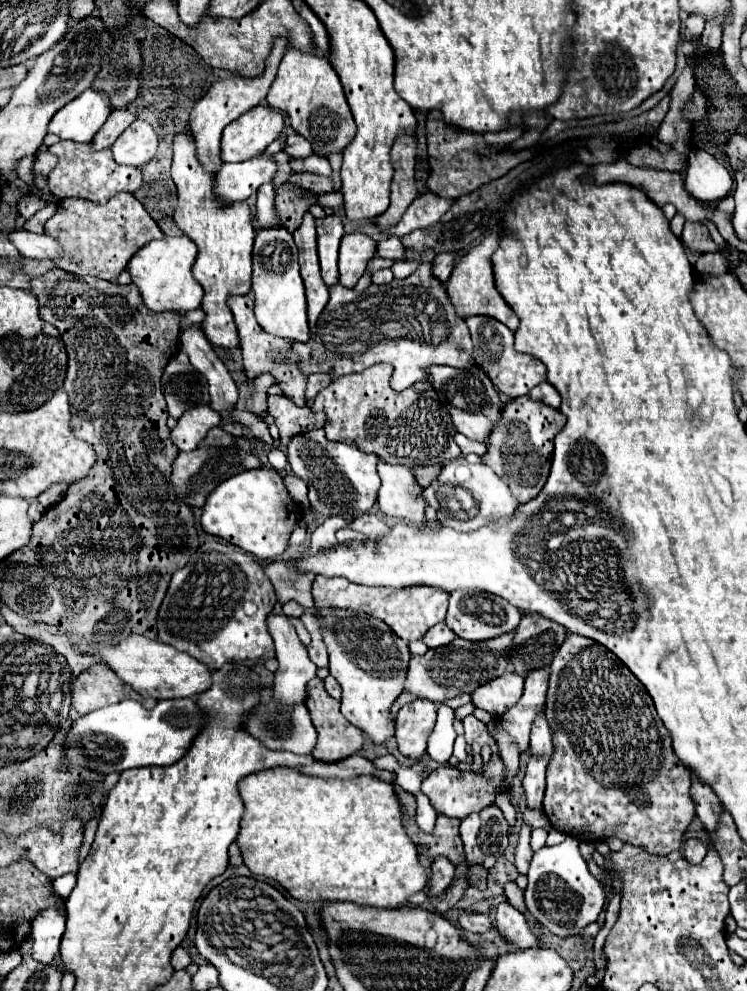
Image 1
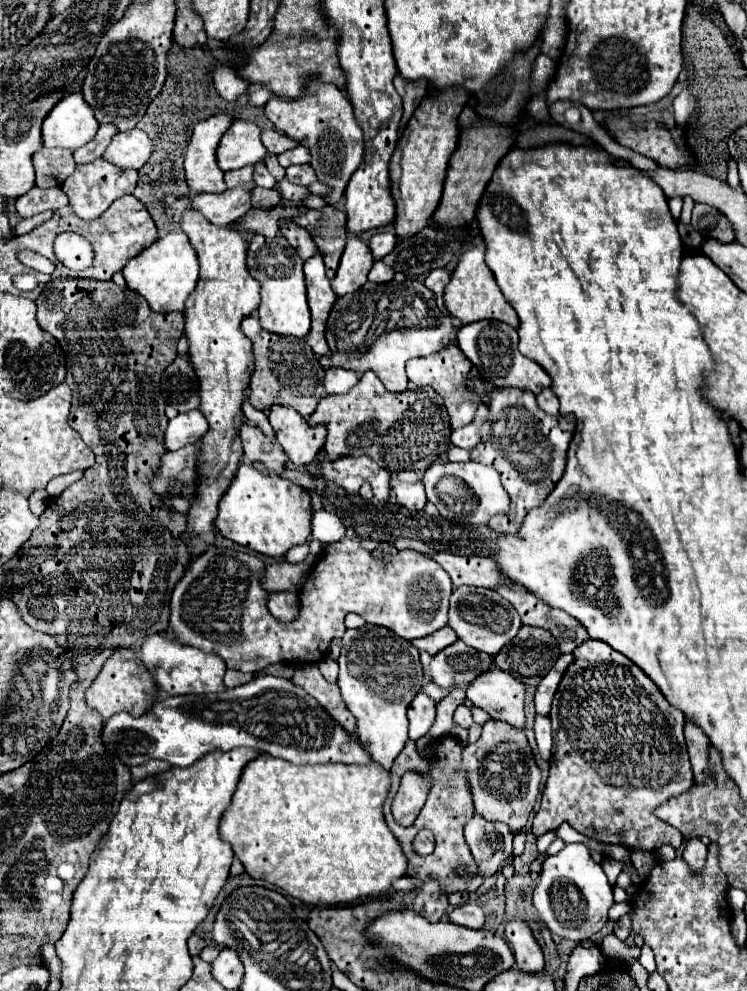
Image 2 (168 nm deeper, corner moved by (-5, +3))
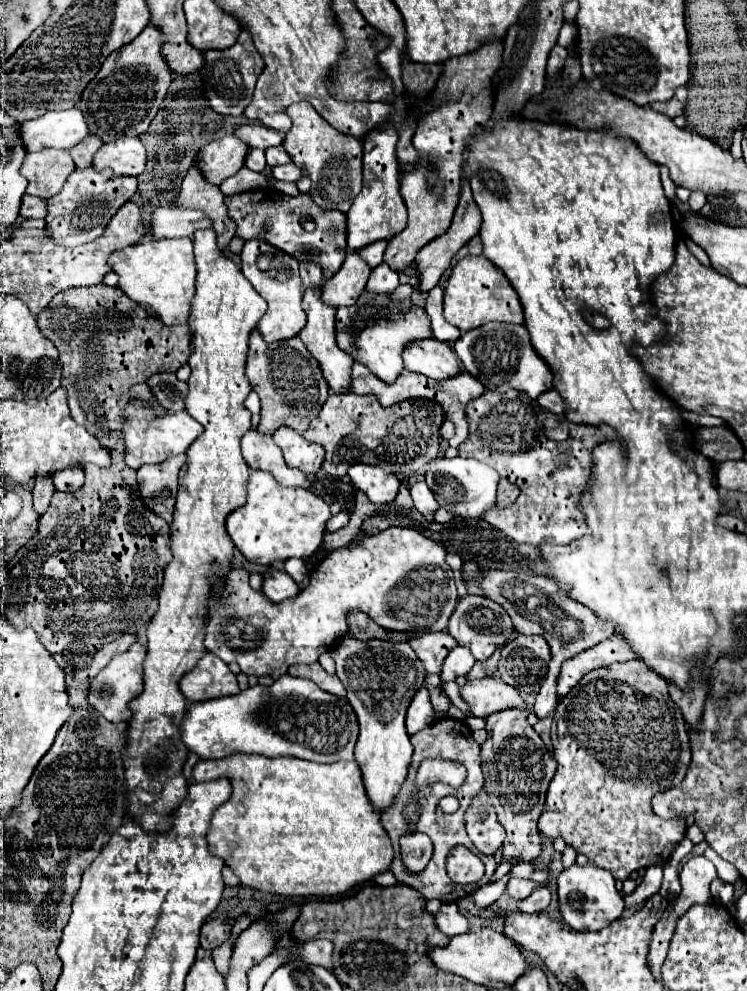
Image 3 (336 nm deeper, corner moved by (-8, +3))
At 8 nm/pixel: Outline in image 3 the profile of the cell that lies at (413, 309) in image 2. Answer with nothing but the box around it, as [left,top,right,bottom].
[336,292,430,384]

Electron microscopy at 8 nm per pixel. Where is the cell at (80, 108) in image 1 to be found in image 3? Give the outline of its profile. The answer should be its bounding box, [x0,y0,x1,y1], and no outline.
[18,108,88,152]

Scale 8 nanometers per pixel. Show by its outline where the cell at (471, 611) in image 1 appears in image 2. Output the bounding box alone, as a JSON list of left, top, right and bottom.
[449,586,521,656]

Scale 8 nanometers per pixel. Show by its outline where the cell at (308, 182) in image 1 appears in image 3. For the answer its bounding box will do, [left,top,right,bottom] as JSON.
[272,162,302,182]

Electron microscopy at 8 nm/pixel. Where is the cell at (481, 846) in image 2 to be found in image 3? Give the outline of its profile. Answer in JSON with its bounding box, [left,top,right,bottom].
[464,790,506,856]

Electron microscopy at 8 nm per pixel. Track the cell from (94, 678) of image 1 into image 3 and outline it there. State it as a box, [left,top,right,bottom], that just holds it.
[88,644,146,724]

